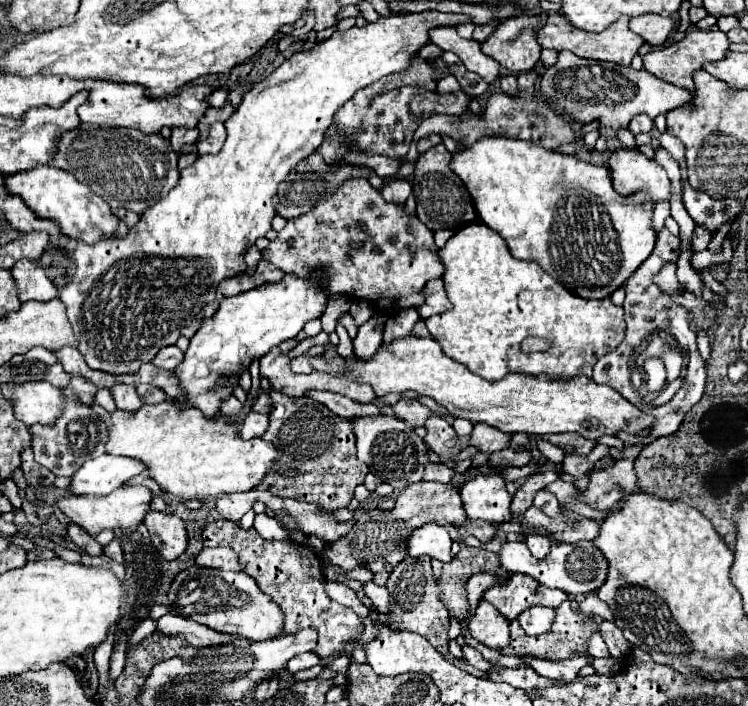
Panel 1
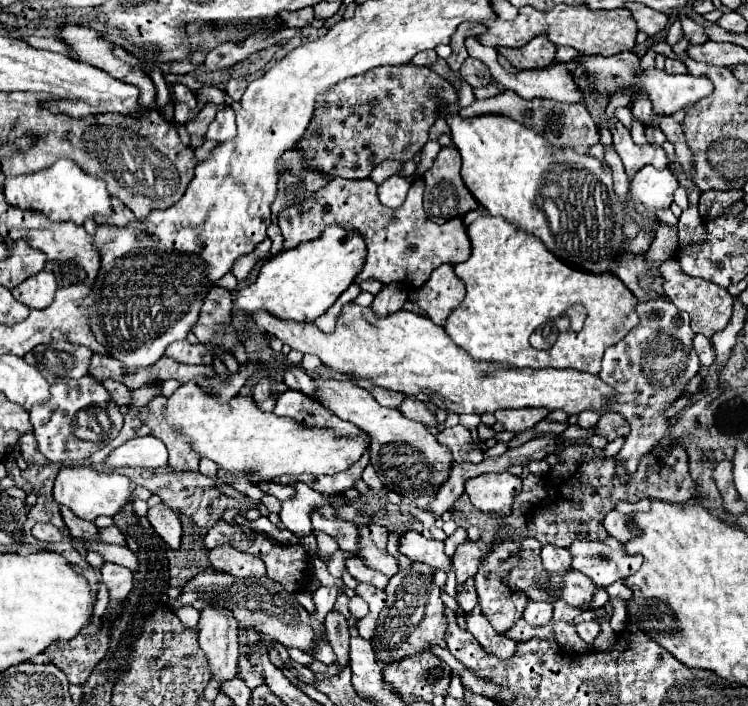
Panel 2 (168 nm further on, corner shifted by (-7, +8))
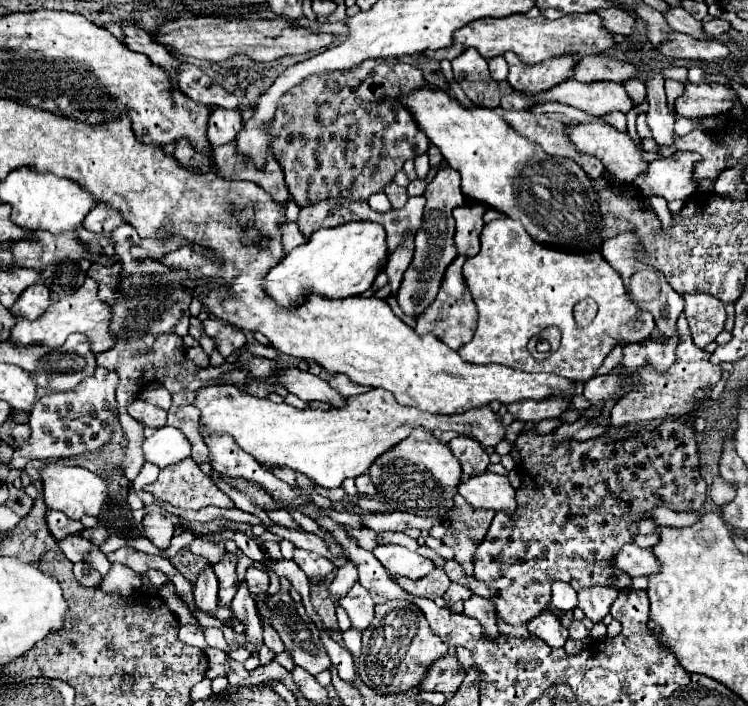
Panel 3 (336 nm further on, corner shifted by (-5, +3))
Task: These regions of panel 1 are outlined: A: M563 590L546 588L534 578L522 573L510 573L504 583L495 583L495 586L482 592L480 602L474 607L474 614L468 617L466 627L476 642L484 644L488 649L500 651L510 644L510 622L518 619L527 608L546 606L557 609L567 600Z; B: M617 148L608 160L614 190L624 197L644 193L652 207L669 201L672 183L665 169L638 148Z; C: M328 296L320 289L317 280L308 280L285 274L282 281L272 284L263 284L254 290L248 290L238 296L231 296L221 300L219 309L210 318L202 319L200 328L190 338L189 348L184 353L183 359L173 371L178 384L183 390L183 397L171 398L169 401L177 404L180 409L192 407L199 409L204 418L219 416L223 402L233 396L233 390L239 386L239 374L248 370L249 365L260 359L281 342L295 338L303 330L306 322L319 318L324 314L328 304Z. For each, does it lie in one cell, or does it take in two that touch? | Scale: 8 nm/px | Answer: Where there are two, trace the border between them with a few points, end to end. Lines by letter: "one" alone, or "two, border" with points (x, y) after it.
A: two, border (480, 601), (488, 601), (509, 623)
B: one
C: one

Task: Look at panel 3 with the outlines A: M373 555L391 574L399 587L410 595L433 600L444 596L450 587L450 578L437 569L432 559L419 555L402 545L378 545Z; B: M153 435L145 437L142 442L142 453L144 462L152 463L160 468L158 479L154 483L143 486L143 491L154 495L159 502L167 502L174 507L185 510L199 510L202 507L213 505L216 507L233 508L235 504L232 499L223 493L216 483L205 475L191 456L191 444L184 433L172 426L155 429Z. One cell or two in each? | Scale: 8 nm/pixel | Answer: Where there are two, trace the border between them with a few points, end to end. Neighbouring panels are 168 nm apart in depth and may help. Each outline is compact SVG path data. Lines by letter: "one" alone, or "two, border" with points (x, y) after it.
A: two, border (436, 569), (434, 568), (417, 579), (401, 577), (396, 574), (391, 575)
B: two, border (190, 456), (182, 458), (173, 465), (166, 466), (160, 470)

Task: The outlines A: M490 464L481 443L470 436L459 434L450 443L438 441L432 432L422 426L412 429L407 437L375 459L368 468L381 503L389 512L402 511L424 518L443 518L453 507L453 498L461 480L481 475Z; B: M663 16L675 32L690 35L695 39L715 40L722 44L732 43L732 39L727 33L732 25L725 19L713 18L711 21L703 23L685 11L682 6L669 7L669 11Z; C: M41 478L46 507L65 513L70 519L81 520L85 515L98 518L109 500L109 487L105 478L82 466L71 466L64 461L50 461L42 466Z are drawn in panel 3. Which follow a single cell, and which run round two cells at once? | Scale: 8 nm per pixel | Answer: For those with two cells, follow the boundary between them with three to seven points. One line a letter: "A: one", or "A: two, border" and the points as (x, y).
A: two, border (448, 444), (449, 450), (459, 462), (461, 473), (465, 477)
B: two, border (703, 23), (703, 30), (708, 34), (717, 35), (726, 32)
C: one

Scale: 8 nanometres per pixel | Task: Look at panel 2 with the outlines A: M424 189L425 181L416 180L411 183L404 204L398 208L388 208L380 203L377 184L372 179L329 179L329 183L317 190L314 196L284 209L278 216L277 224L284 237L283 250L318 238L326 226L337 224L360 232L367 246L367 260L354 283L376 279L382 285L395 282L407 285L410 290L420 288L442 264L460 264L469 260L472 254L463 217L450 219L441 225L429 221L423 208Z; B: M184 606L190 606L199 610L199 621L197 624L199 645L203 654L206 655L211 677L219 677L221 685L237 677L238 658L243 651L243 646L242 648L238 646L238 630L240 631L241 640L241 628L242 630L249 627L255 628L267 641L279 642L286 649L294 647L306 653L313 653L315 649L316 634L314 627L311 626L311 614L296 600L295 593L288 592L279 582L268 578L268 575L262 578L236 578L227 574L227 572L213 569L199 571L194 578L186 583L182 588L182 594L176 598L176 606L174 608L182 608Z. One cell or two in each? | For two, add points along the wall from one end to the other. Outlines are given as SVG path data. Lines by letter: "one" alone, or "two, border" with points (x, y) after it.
A: one
B: two, border (199, 611), (207, 603), (217, 603), (230, 611), (240, 628)

